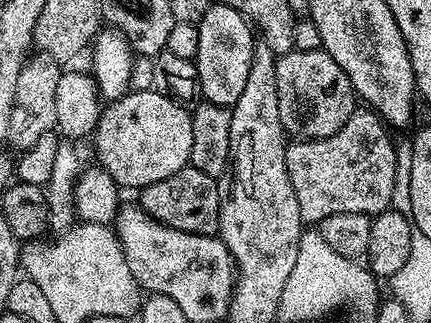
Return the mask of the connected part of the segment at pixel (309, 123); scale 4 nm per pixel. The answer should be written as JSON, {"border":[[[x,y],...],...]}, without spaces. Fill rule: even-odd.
{"border":[[[322,48],[315,51],[294,49],[292,53],[280,54],[275,67],[275,92],[279,95],[279,119],[286,134],[302,141],[335,135],[355,108],[351,79],[343,75],[343,67]]]}

